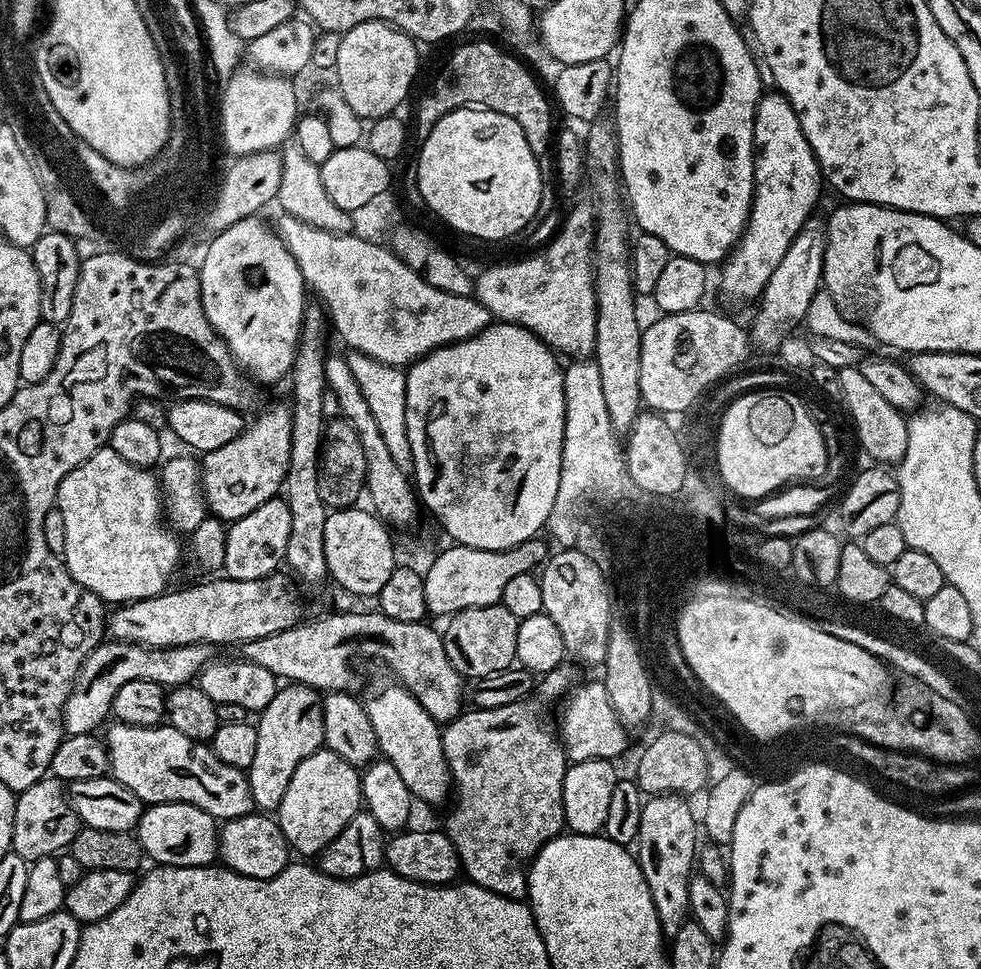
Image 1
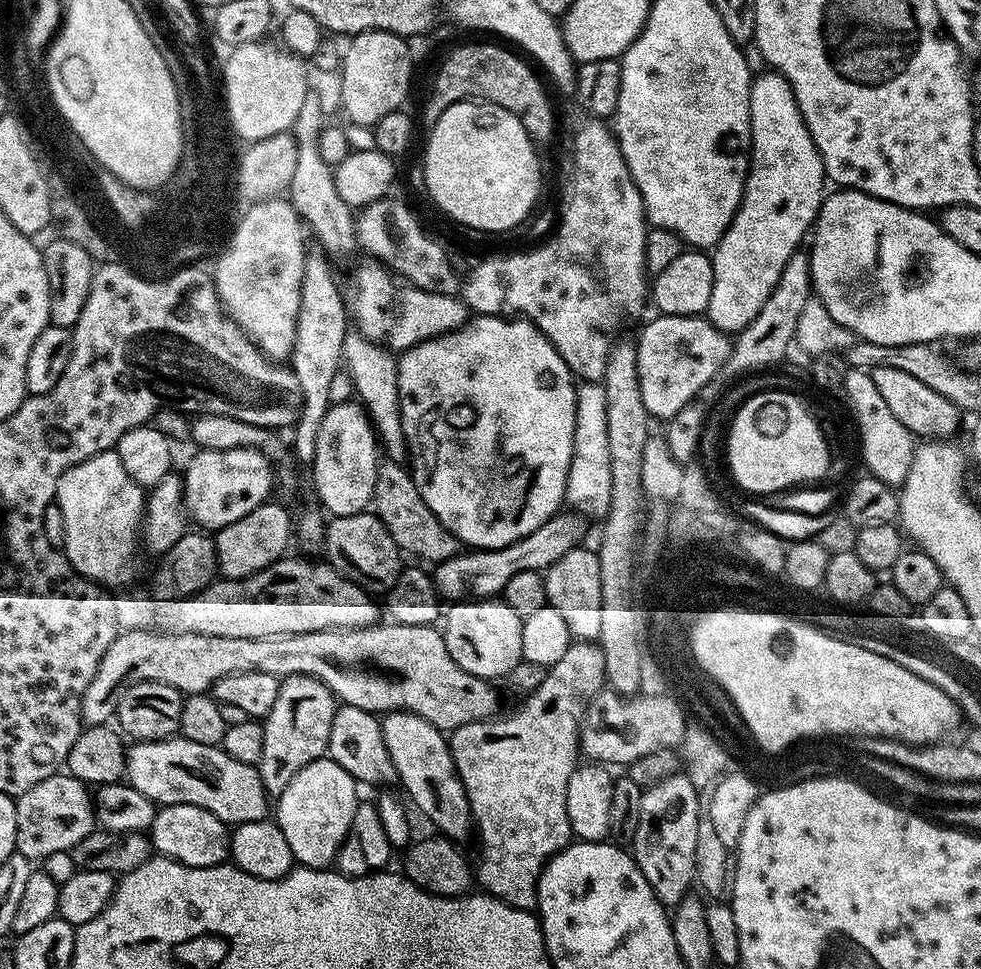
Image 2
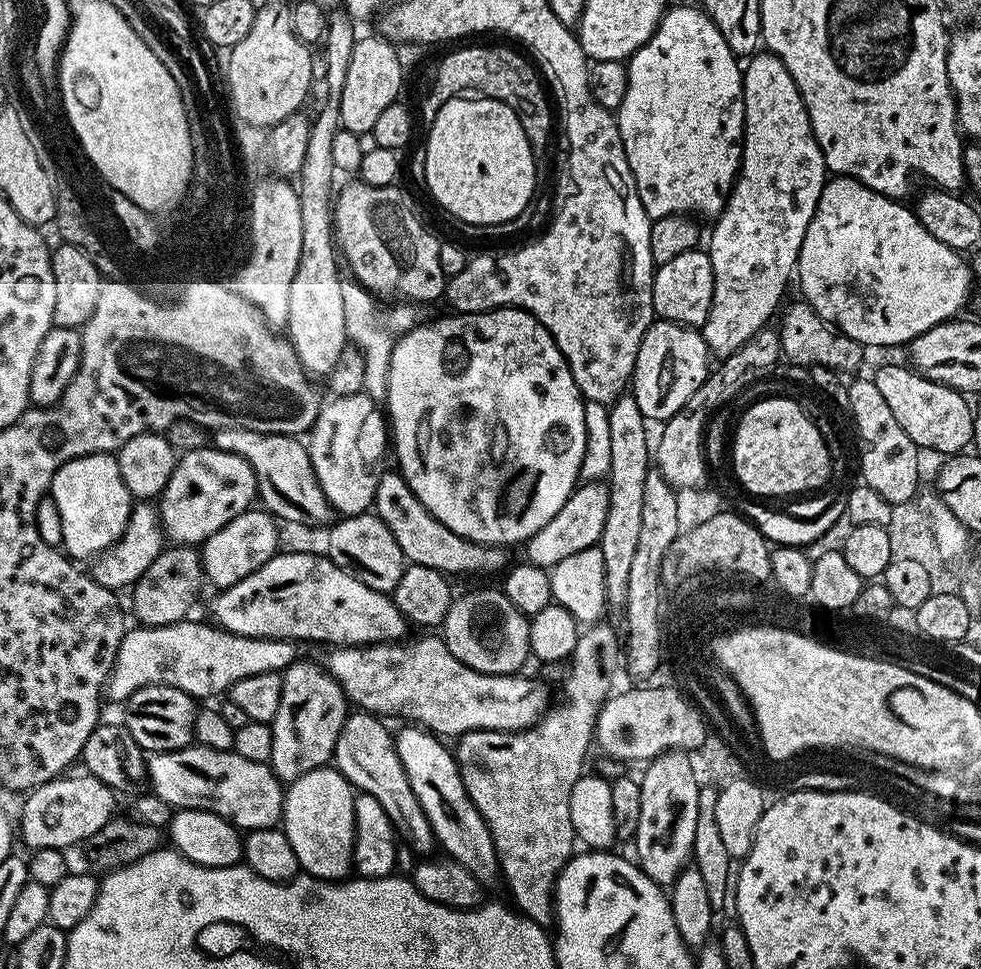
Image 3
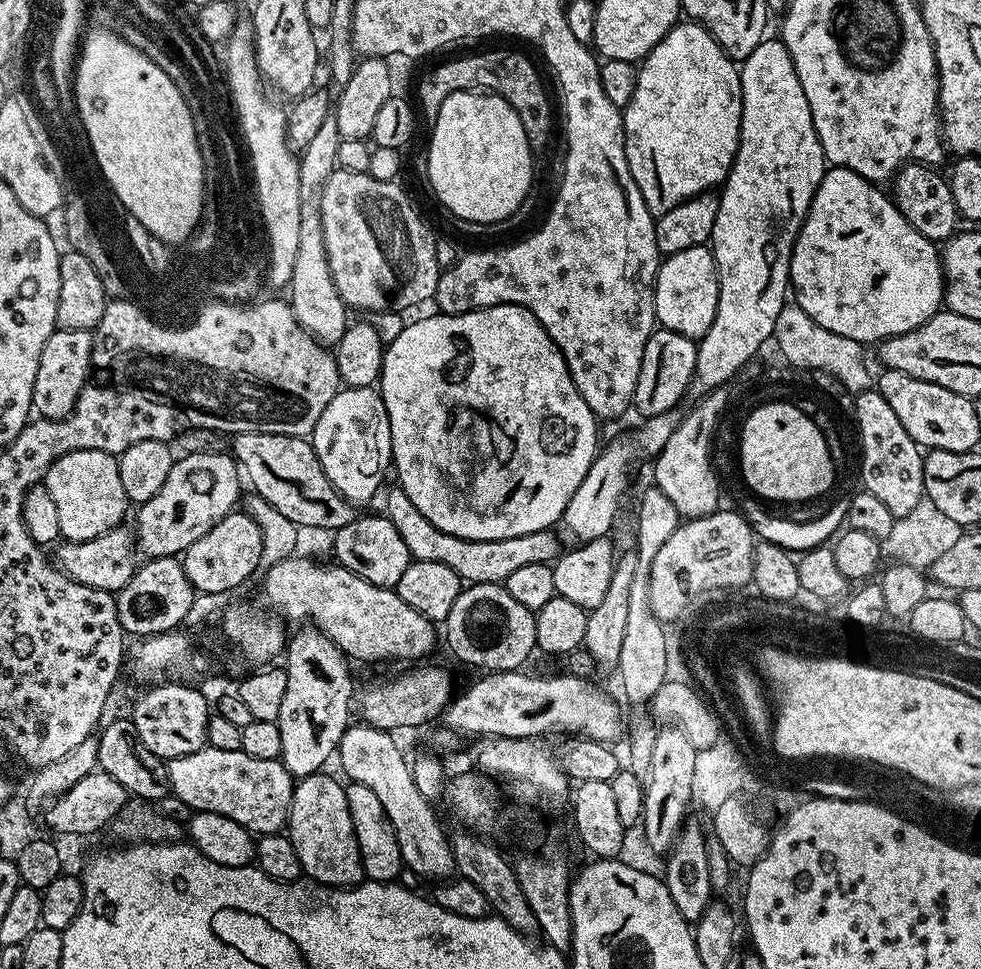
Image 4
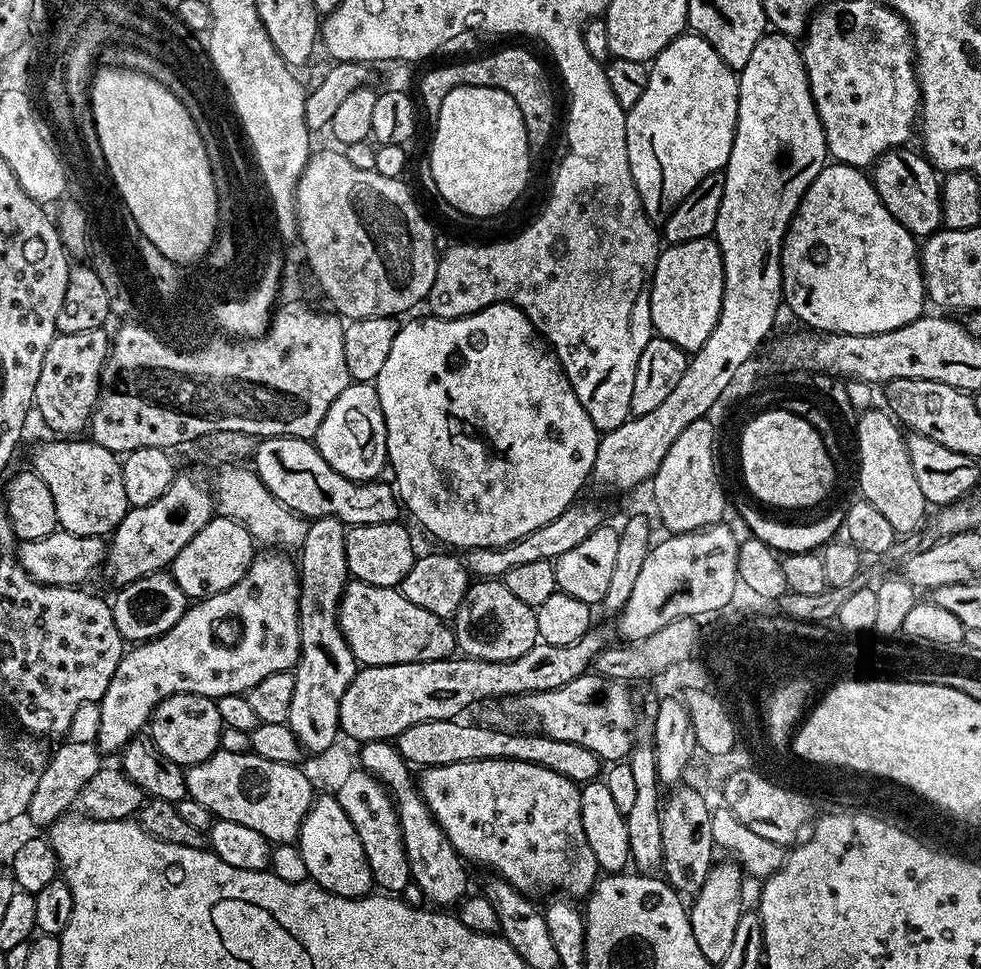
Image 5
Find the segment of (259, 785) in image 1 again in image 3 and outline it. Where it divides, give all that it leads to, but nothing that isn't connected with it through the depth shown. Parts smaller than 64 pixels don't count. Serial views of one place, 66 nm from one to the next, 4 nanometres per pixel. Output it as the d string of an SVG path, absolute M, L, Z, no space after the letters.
M298 658L282 674L282 702L278 702L278 714L272 719L274 746L270 767L281 782L291 782L302 778L315 768L323 768L335 757L338 734L342 730L345 718L350 714L350 701L344 695L342 686L327 669L304 658Z

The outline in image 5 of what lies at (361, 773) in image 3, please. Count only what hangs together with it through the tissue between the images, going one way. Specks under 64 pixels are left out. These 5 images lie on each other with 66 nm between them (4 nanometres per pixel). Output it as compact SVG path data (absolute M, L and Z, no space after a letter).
M369 740L361 748L358 752L359 767L376 777L388 789L396 805L396 817L400 820L400 833L408 859L411 883L420 887L420 892L426 899L436 903L433 905L459 905L470 892L468 889L469 865L458 854L458 850L450 846L450 838L446 838L442 826L438 826L435 816L420 794L414 776L412 780L413 769L408 761L403 760L398 754L395 743L387 740Z

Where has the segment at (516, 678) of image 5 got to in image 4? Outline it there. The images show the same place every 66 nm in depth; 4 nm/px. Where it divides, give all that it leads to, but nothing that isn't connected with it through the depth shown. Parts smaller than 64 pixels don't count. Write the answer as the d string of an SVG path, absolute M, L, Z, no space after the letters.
M420 668L414 672L404 672L393 680L380 680L377 684L370 685L361 696L359 693L359 719L372 728L416 728L435 716L437 719L453 699L452 676L446 669Z

